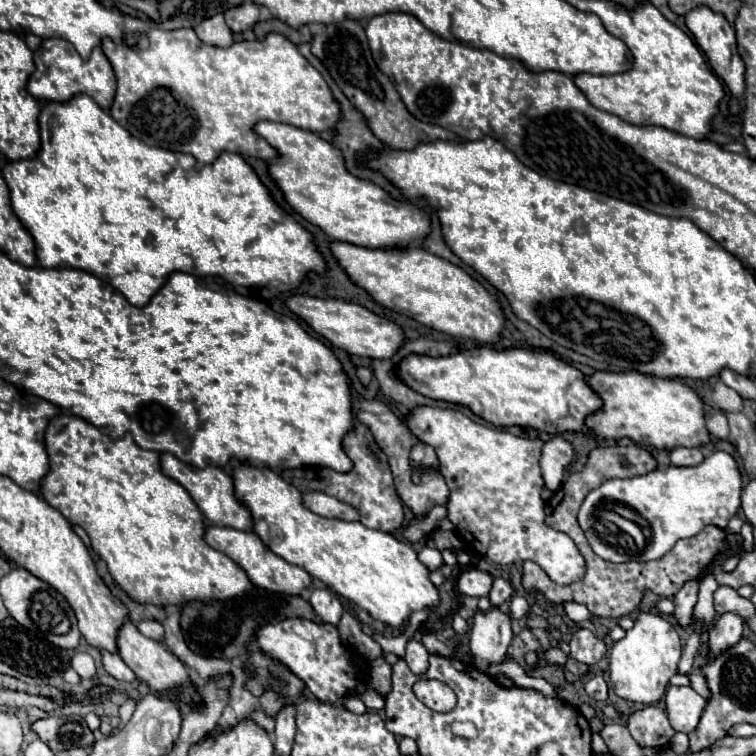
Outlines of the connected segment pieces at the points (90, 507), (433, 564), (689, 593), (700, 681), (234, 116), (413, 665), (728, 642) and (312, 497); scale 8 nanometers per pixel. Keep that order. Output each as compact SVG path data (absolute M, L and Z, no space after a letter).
M60 414L50 420L46 450L50 456L50 472L42 480L42 498L70 524L78 524L88 532L92 550L108 564L114 582L132 600L156 606L184 604L190 600L212 602L240 598L252 588L250 578L232 558L206 544L204 516L190 494L176 480L162 474L158 452L136 446L130 434L114 440L74 414Z
M424 546L424 548L418 552L420 562L422 562L428 570L436 570L436 568L442 564L442 558L440 558L440 556L438 556L438 562L436 562L436 558L434 558L434 550L436 550L436 548L428 548L428 546Z
M700 578L686 582L682 586L682 590L674 596L674 606L676 606L674 616L676 616L678 624L684 628L692 626L692 614L694 614L694 606L696 606L696 598L698 598L698 584L700 584Z
M690 674L690 680L692 680L692 688L700 694L700 696L704 696L706 700L710 698L710 690L708 690L708 684L706 684L706 678L704 676L700 676L700 674Z
M154 28L148 32L148 39L146 52L138 52L126 44L116 44L110 38L104 38L102 50L114 66L118 78L118 90L110 108L110 116L132 136L150 146L192 154L200 166L214 162L222 152L238 152L242 156L254 156L270 162L278 158L278 150L254 132L254 124L272 120L302 130L322 132L334 130L342 118L342 106L334 100L324 76L282 34L268 34L266 40L236 42L228 48L202 44L192 28Z
M410 640L406 644L406 654L404 654L404 660L406 664L410 666L410 670L416 674L416 676L422 676L426 670L428 670L428 650L418 642L418 640Z
M722 614L714 626L708 628L708 658L714 660L716 656L724 654L724 650L736 646L740 642L744 630L744 622L736 614Z
M302 492L302 502L314 514L320 514L324 518L340 518L340 520L358 520L360 518L360 514L354 506L344 504L324 492Z

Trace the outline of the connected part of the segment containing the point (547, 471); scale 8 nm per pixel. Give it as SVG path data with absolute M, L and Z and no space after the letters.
M556 436L544 444L542 456L540 456L544 488L548 488L550 492L556 492L562 486L564 470L572 462L572 454L574 454L572 446L562 436Z

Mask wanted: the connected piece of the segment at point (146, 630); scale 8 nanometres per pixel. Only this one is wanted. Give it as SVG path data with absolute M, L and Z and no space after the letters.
M144 620L144 622L138 622L136 628L138 628L144 636L148 636L148 638L152 638L152 640L162 640L164 628L162 628L162 624L156 622L156 620Z

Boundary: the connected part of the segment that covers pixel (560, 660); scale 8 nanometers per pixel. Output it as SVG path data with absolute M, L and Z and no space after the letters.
M556 646L544 650L544 660L546 660L548 664L558 664L558 666L562 666L562 664L566 662L566 658L568 658L568 656L566 656L560 648L556 648Z

